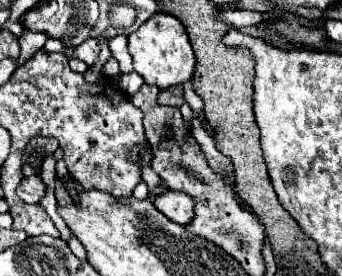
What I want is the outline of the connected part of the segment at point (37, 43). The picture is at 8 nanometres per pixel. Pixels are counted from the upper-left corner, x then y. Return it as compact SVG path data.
M24 31L22 37L20 37L20 47L22 47L22 53L16 61L16 67L24 65L44 43L46 43L46 35L44 33L32 33L32 31Z

